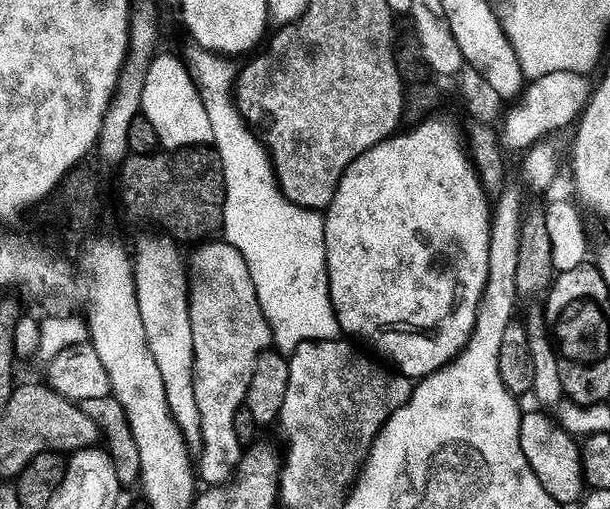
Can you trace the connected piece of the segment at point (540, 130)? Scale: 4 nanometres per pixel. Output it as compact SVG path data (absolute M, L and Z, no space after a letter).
M552 71L533 78L516 102L509 107L498 129L499 142L505 150L523 152L531 145L551 136L550 133L569 127L578 119L590 98L592 83L585 74L574 71Z

